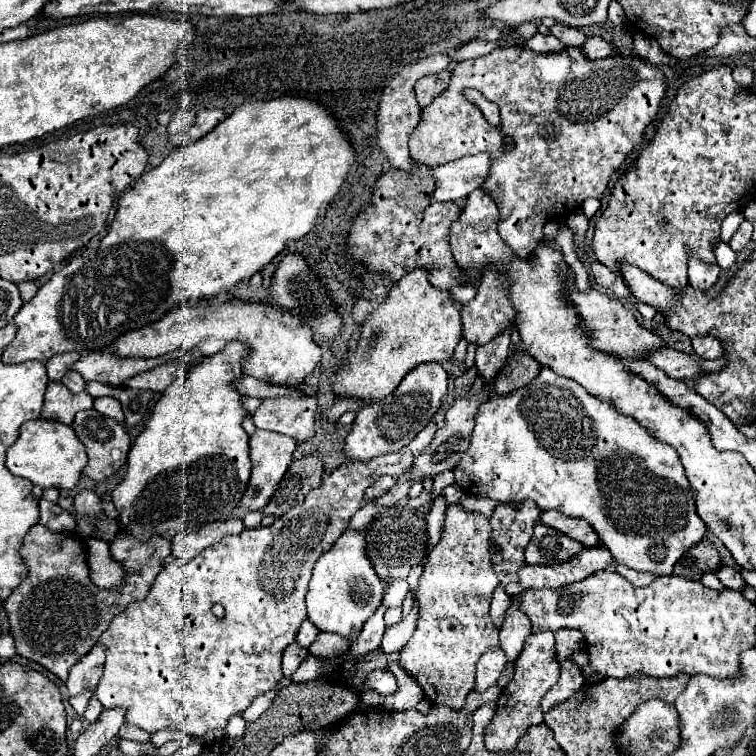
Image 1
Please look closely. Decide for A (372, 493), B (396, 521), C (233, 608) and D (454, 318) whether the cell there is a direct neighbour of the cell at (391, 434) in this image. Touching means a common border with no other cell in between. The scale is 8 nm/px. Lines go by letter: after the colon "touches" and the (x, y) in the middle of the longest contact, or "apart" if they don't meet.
A: apart
B: apart
C: touches (391, 452)
D: touches (404, 377)

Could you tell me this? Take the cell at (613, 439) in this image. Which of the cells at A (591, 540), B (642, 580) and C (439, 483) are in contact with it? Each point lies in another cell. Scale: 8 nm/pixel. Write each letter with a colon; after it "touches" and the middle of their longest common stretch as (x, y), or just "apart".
A: touches (576, 517)
B: touches (637, 570)
C: touches (454, 475)

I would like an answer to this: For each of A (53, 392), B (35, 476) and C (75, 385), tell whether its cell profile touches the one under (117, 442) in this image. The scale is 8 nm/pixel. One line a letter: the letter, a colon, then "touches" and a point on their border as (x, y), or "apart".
A: touches (80, 411)
B: touches (84, 447)
C: apart

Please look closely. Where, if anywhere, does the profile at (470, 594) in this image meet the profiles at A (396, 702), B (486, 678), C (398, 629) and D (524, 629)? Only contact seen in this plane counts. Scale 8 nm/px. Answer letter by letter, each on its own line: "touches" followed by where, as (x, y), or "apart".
A: touches (410, 676)
B: touches (476, 663)
C: touches (413, 628)
D: touches (497, 636)

